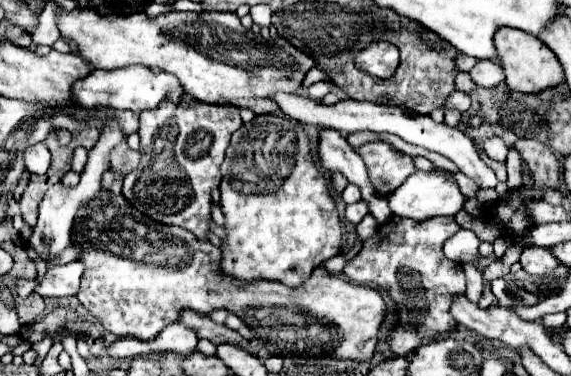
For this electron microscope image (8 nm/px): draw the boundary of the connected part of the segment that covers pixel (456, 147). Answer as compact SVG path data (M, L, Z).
M276 93L274 101L280 105L280 109L302 123L312 123L312 125L322 125L328 129L336 129L340 133L352 133L352 131L374 131L374 133L394 133L402 137L408 143L426 147L430 151L436 151L444 157L448 157L452 163L458 165L458 169L474 179L478 187L496 187L498 179L494 171L480 159L474 143L470 137L466 137L460 129L450 127L446 123L436 123L430 115L418 115L412 111L406 111L404 107L388 107L388 105L378 105L378 103L368 103L368 101L356 101L356 99L344 99L338 101L336 105L328 107L324 103L312 101L310 97L300 97L300 95L286 95L286 93Z

